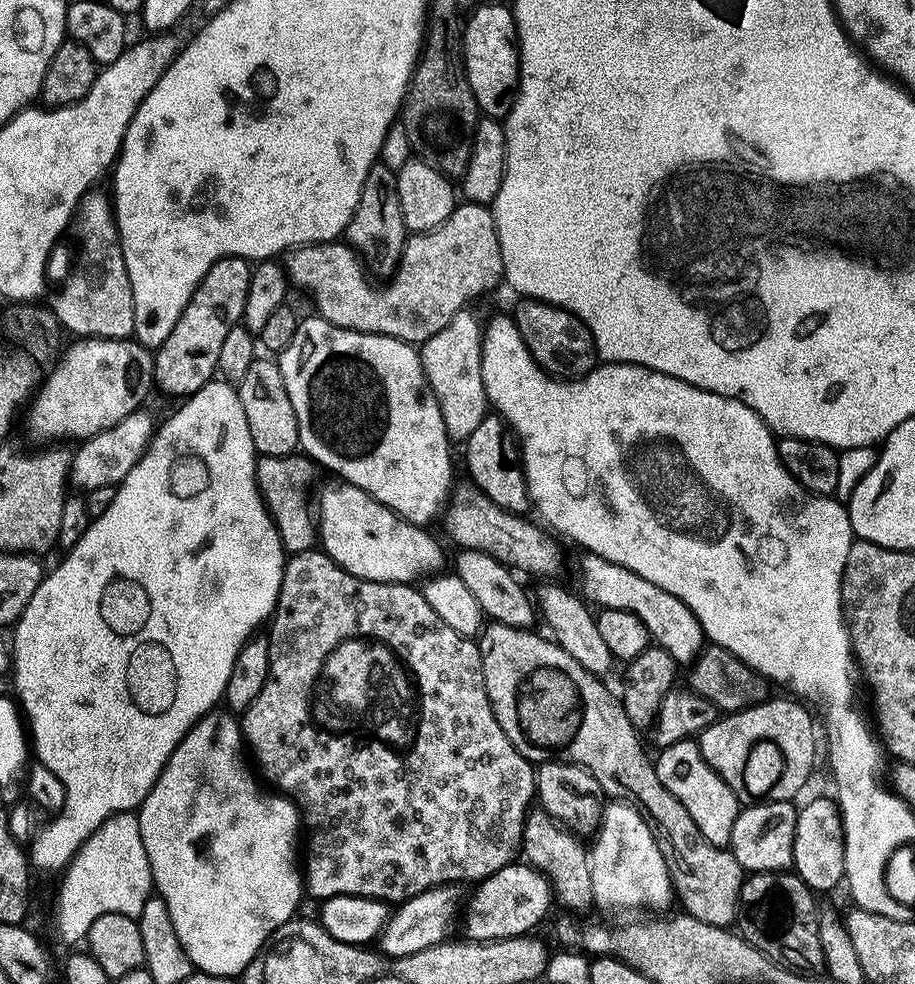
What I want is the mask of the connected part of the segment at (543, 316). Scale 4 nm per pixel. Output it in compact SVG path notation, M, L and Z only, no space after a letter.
M527 298L519 301L514 319L526 346L532 352L536 363L553 378L565 382L583 380L595 372L598 367L596 343L588 327L577 316L555 308L552 304L543 304L541 300Z

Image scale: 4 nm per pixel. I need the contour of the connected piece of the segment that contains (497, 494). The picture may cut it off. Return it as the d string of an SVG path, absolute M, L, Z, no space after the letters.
M489 414L482 426L478 426L474 434L470 434L465 448L468 449L464 452L464 460L468 463L469 474L472 475L469 476L471 483L480 488L482 494L490 498L490 502L502 506L502 510L515 516L524 516L527 508L533 507L533 503L528 493L522 449L516 433L509 428L508 423L499 415Z

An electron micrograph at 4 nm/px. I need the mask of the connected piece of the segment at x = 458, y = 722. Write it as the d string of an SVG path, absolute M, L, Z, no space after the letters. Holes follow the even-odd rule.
M313 550L313 551L311 551L311 552L304 552L304 553L298 553L298 554L296 554L296 555L293 555L293 556L292 556L292 557L291 557L291 559L289 559L289 560L288 560L288 561L287 561L287 564L286 564L286 567L285 567L285 569L284 569L284 583L283 583L283 584L282 584L282 585L281 585L281 586L280 586L280 587L279 587L279 590L278 590L278 592L280 592L280 609L278 609L278 610L277 610L277 612L276 612L276 609L275 609L275 612L274 612L274 619L273 619L273 620L272 620L272 621L271 621L271 624L270 624L270 629L271 629L271 628L272 628L272 636L271 636L271 635L270 635L270 647L271 647L271 650L272 650L272 661L271 661L271 662L270 662L270 676L269 676L269 678L268 678L268 681L267 681L267 682L266 682L266 690L262 690L262 695L260 695L260 696L259 696L259 697L258 697L258 702L254 702L254 706L250 706L250 710L249 710L249 711L248 711L248 712L246 712L246 713L243 713L243 716L242 716L242 724L243 724L243 728L242 728L242 731L243 731L243 733L244 733L244 738L245 738L245 741L246 741L246 744L247 744L247 747L248 747L248 748L249 748L249 749L250 749L250 752L251 752L251 755L252 755L252 756L253 756L253 757L254 757L254 760L255 760L255 756L254 756L254 755L256 755L256 760L257 760L257 762L258 762L258 763L260 763L260 768L261 768L261 770L262 770L262 771L264 771L264 776L265 776L265 778L266 778L266 779L268 779L268 780L272 780L272 784L273 784L273 786L274 786L274 787L276 787L276 788L273 788L273 789L275 789L275 791L276 791L276 792L277 792L277 793L280 793L280 794L283 794L283 795L285 795L285 796L287 796L287 797L289 797L289 798L291 798L291 799L292 799L292 800L293 800L293 801L295 801L295 803L296 803L296 804L297 804L297 805L298 805L298 807L299 807L299 809L300 809L300 814L301 814L301 817L302 817L302 824L303 824L303 827L304 827L304 828L305 828L305 829L307 829L307 831L308 831L308 828L309 828L309 830L310 830L310 831L312 831L312 841L310 841L310 842L309 842L309 844L308 844L308 868L307 868L307 864L306 864L306 892L307 892L307 895L308 895L308 896L309 896L309 897L311 897L311 896L313 896L313 898L314 898L314 899L316 899L316 900L317 900L317 902L323 902L323 901L325 901L325 900L330 900L330 899L334 899L334 898L335 898L335 897L336 897L336 896L340 896L340 895L346 895L346 896L362 896L362 897L375 897L375 898L380 898L380 897L384 897L384 898L386 898L386 900L387 900L387 903L388 903L388 904L389 904L389 905L392 905L392 906L395 906L395 904L400 904L400 903L401 903L401 904L400 904L400 905L403 905L403 904L404 904L404 903L405 903L405 902L407 902L407 901L410 901L410 900L412 900L412 899L414 899L414 898L415 898L415 897L416 897L416 896L423 896L423 895L425 895L425 894L427 894L427 893L429 893L429 892L431 892L431 891L432 891L432 889L433 889L433 888L443 888L443 887L445 887L445 886L460 886L460 885L463 885L463 883L462 883L462 882L463 882L463 880L476 880L476 881L475 881L475 882L483 882L483 881L485 881L485 880L487 880L487 879L488 879L488 877L489 877L489 876L492 876L492 875L493 875L493 874L495 874L495 872L501 872L501 870L502 870L502 869L504 869L504 868L509 868L509 867L510 867L510 865L512 865L512 863L514 863L514 861L515 861L515 860L516 860L516 859L517 859L517 857L519 857L519 856L520 856L520 855L521 855L521 852L522 852L522 849L523 849L523 847L524 847L524 827L525 827L525 826L526 826L526 822L527 822L527 821L528 821L528 814L529 814L529 812L531 812L531 811L533 811L533 808L534 808L534 801L535 801L535 800L536 800L536 799L537 799L537 796L538 796L538 793L537 793L537 790L536 790L536 773L537 773L537 769L536 769L536 768L535 768L535 767L534 767L534 765L533 765L533 763L532 763L532 761L531 761L531 760L528 760L528 759L527 759L527 758L525 758L525 756L523 756L523 755L522 755L522 754L518 754L518 750L517 750L517 749L516 749L516 747L514 747L514 745L512 745L512 743L511 743L511 742L510 742L510 738L506 738L506 734L505 734L505 733L504 733L504 731L503 731L503 730L502 730L502 726L498 726L498 718L497 718L497 717L496 717L496 715L495 715L495 714L494 714L494 710L493 710L493 709L492 709L492 707L491 707L491 706L490 706L490 698L489 698L489 697L488 697L488 691L487 691L487 690L486 690L486 678L485 678L485 677L484 677L484 659L483 659L483 658L482 658L482 654L481 654L481 653L480 653L480 646L479 646L479 643L477 643L477 641L476 641L476 640L475 640L475 639L472 639L472 638L469 638L469 637L467 637L467 636L460 636L460 635L459 635L459 634L458 634L458 633L457 633L457 632L455 632L455 631L454 631L454 630L450 630L450 626L446 626L446 622L442 622L442 618L438 618L438 614L436 614L436 613L435 613L435 612L434 612L434 609L433 609L433 607L431 607L431 606L430 606L430 602L426 602L426 598L425 598L425 597L424 597L424 593L423 593L423 591L420 591L420 590L414 590L414 588L413 588L413 585L410 585L410 584L379 584L379 583L378 583L378 582L370 582L370 581L369 581L369 580L363 580L363 579L362 579L362 578L358 578L358 577L357 577L357 576L355 576L355 575L354 575L354 574L350 574L350 573L349 573L349 572L347 572L347 571L346 571L346 569L344 569L344 568L339 568L339 567L338 567L338 566L337 566L337 564L335 564L335 563L334 563L334 562L333 562L333 560L332 560L332 559L330 559L330 557L328 557L328 554L327 554L327 552L325 552L325 551L323 551L323 550ZM360 632L362 632L362 634L370 634L370 636L380 636L380 640L378 640L378 642L374 642L374 644L372 644L372 646L374 646L374 648L372 648L372 650L368 650L368 652L366 652L366 654L372 654L372 658L368 658L368 662L372 662L372 664L368 664L368 666L364 666L364 676L366 676L366 678L364 678L364 684L366 684L366 686L368 686L368 692L366 692L366 702L364 702L364 704L362 704L362 706L360 706L360 712L359 712L359 713L358 713L358 714L357 714L357 715L356 715L356 716L355 716L355 717L354 717L354 718L349 718L349 716L350 716L350 714L351 714L351 713L352 713L352 711L353 711L353 710L354 710L354 706L345 706L345 705L344 705L344 702L342 702L342 700L340 700L340 698L338 698L338 694L336 694L336 682L334 682L334 680L332 680L332 678L330 678L330 672L328 672L328 666L330 666L330 660L332 660L332 658L334 658L334 656L336 656L336 654L338 654L338 652L340 652L340 650L342 650L342 648L344 648L344 646L346 646L346 642L342 642L342 640L346 640L346 639L347 639L347 636L354 636L354 634L360 634ZM422 692L424 692L424 704L426 704L426 708L424 708L424 724L422 724L422 730L420 730L420 728L418 728L418 718L416 718L416 712L414 712L414 710L416 710L416 706L418 706L418 702L420 702L420 698L422 698ZM390 728L400 728L400 730L402 730L402 732L404 732L404 738L402 738L402 740L392 740L392 738L390 738Z

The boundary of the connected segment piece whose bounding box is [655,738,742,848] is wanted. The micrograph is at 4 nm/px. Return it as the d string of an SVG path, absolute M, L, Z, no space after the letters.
M689 738L678 742L674 746L663 749L655 761L658 778L662 778L662 786L670 790L682 806L694 818L694 826L702 830L702 838L719 848L728 848L732 843L734 834L734 822L738 822L742 811L741 797L734 794L734 790L722 779L722 777L704 761L700 753L699 743Z

